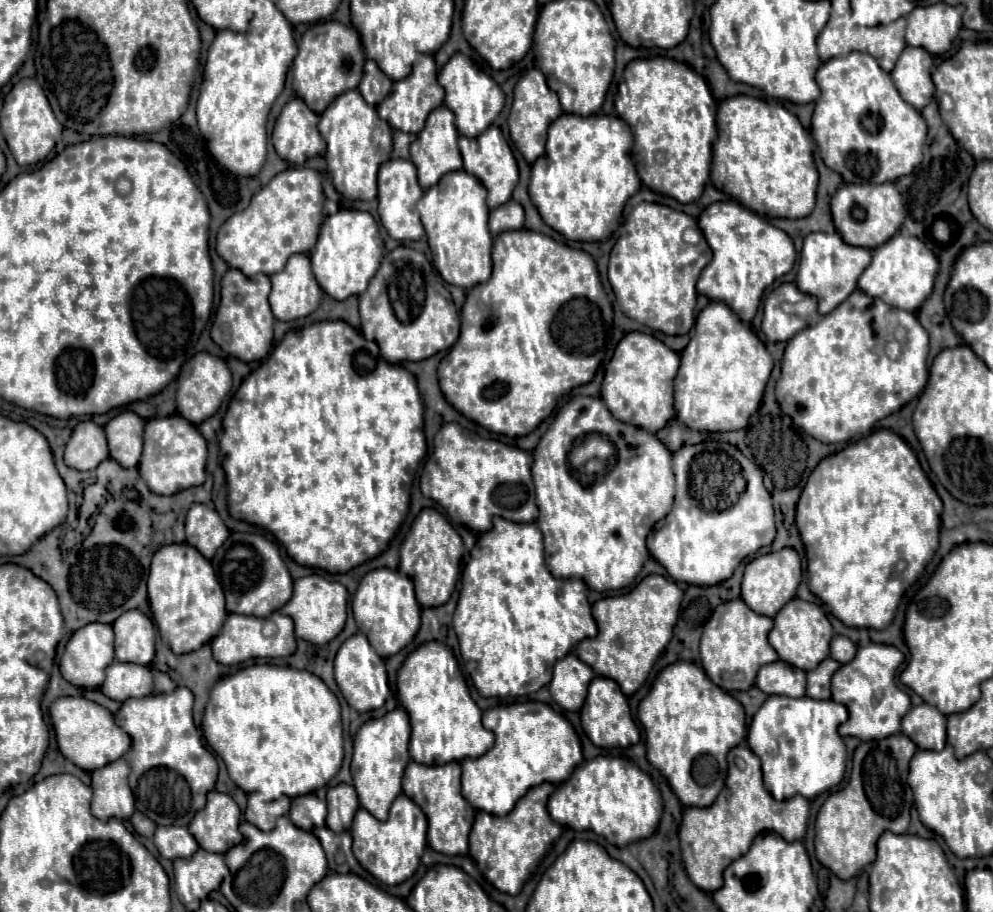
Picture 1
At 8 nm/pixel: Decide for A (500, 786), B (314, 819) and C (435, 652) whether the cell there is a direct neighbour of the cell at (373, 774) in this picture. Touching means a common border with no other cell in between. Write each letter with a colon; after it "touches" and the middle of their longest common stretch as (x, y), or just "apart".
A: apart
B: apart
C: touches (410, 729)

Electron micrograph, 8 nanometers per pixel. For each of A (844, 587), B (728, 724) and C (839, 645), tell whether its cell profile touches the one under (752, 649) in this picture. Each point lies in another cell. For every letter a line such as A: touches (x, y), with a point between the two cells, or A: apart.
A: apart
B: touches (713, 681)
C: apart

